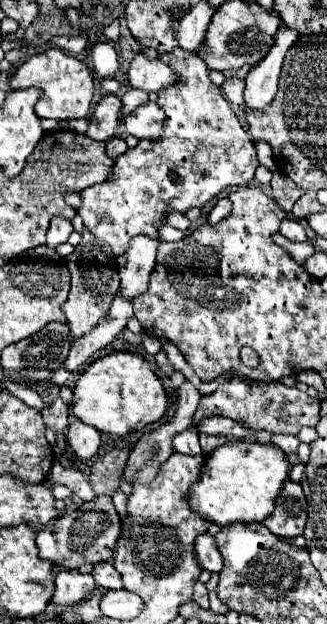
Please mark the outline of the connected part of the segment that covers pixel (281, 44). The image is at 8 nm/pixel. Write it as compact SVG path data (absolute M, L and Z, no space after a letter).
M281 26L279 32L275 34L275 42L269 54L257 66L251 68L251 72L245 78L247 88L243 94L245 104L249 108L265 108L273 100L273 96L277 94L277 80L279 80L283 58L297 38L299 34L295 30Z

